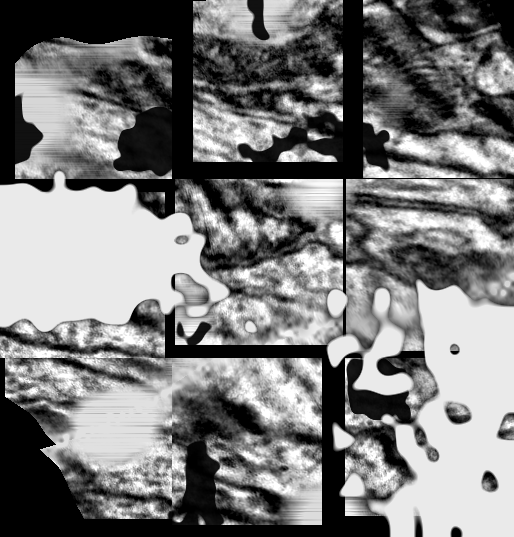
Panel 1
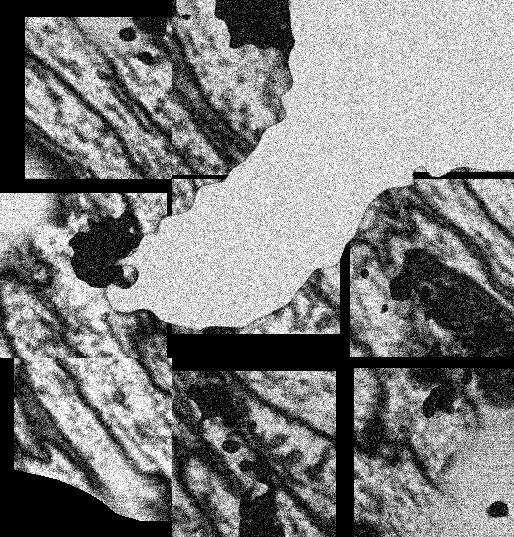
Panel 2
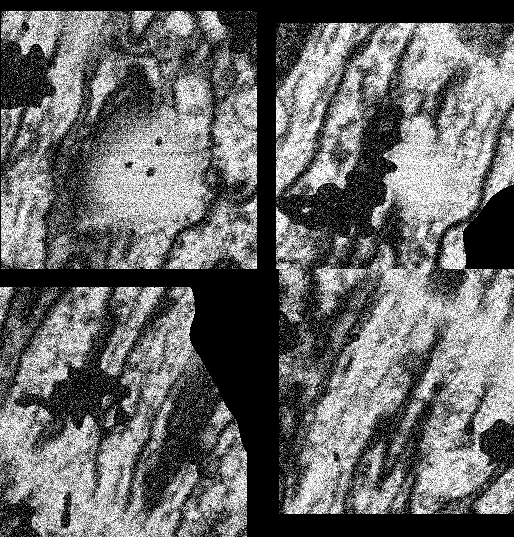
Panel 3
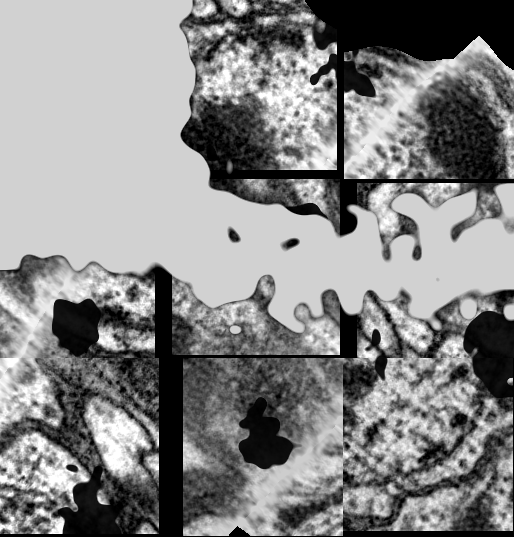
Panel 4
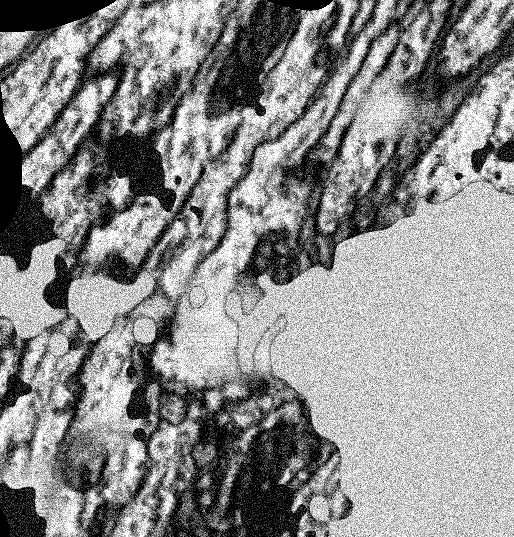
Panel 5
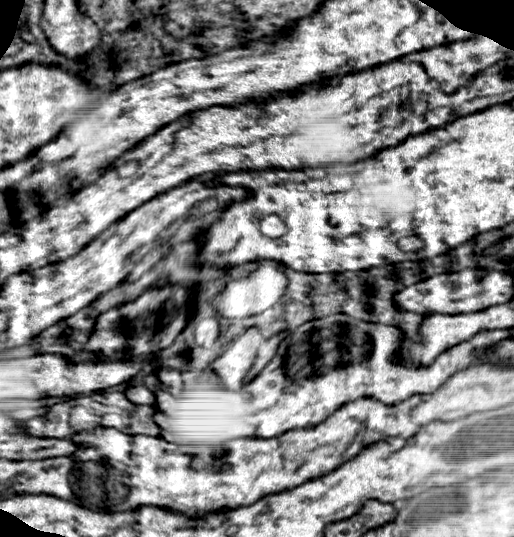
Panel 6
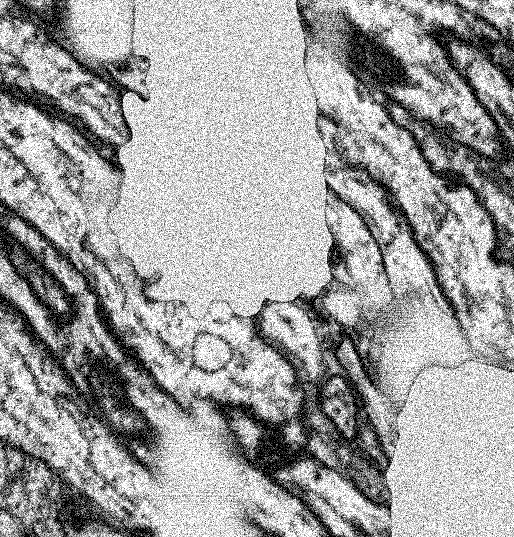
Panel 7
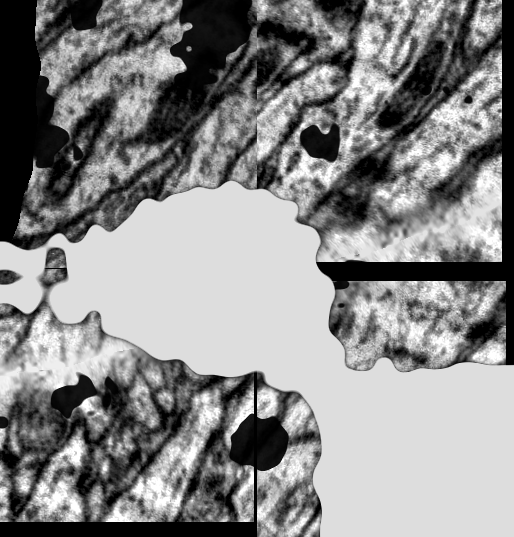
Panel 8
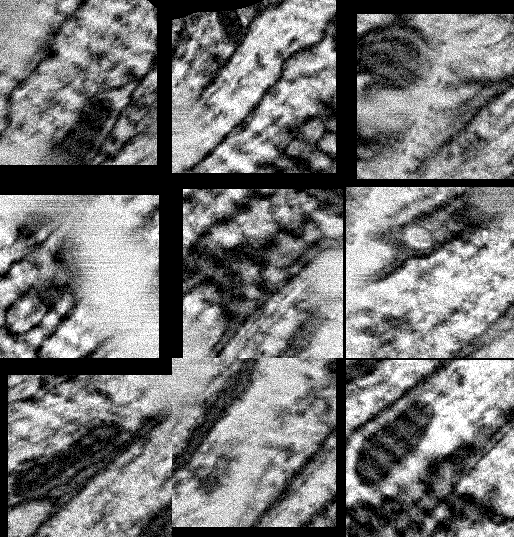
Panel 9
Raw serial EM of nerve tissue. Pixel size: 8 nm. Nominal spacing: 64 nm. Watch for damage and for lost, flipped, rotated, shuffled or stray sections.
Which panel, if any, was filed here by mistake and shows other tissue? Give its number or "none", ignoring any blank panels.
4

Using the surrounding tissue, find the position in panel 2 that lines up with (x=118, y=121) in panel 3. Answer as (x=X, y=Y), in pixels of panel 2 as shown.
(x=466, y=304)

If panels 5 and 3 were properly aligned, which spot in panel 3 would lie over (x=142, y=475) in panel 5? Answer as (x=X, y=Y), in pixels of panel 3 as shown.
(x=176, y=238)

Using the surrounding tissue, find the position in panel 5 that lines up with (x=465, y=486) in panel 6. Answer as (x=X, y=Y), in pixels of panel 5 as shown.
(x=190, y=75)

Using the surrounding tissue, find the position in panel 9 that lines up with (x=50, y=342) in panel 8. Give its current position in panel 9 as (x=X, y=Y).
(x=283, y=24)

